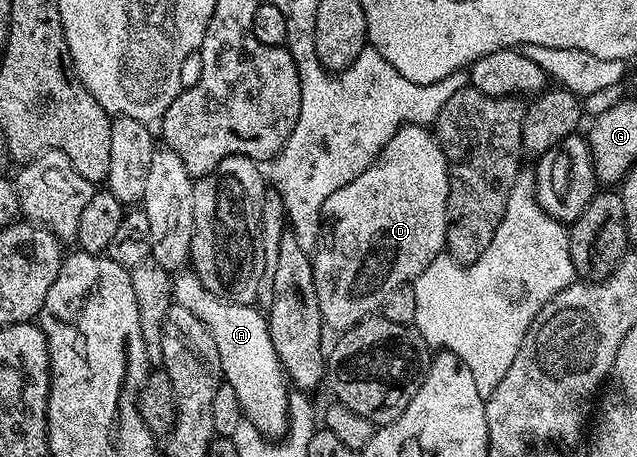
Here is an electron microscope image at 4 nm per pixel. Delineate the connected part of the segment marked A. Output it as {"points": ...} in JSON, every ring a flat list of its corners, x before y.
{"points":[[178,272,173,275,174,279,174,300,176,305,180,308,188,308,192,312,192,316,196,316,196,320,200,320,200,324,204,324,204,328,208,328,208,332,212,336,212,340,216,340,216,352,220,352,220,368,222,369,222,377,225,382,232,384,232,389,236,391,236,397,240,400,240,408,242,409,245,421,252,423,258,431,270,440,278,440,289,431,290,428,290,400,292,397,291,391,286,391,288,387,288,377,286,371,282,369,282,361,276,356,276,348,272,348,272,336,270,335,270,323,267,315,262,314,257,309,257,305,251,304,245,306,244,304,236,304,235,302,228,302,224,298,218,298,211,292,206,285,199,280,197,274,193,272]]}

